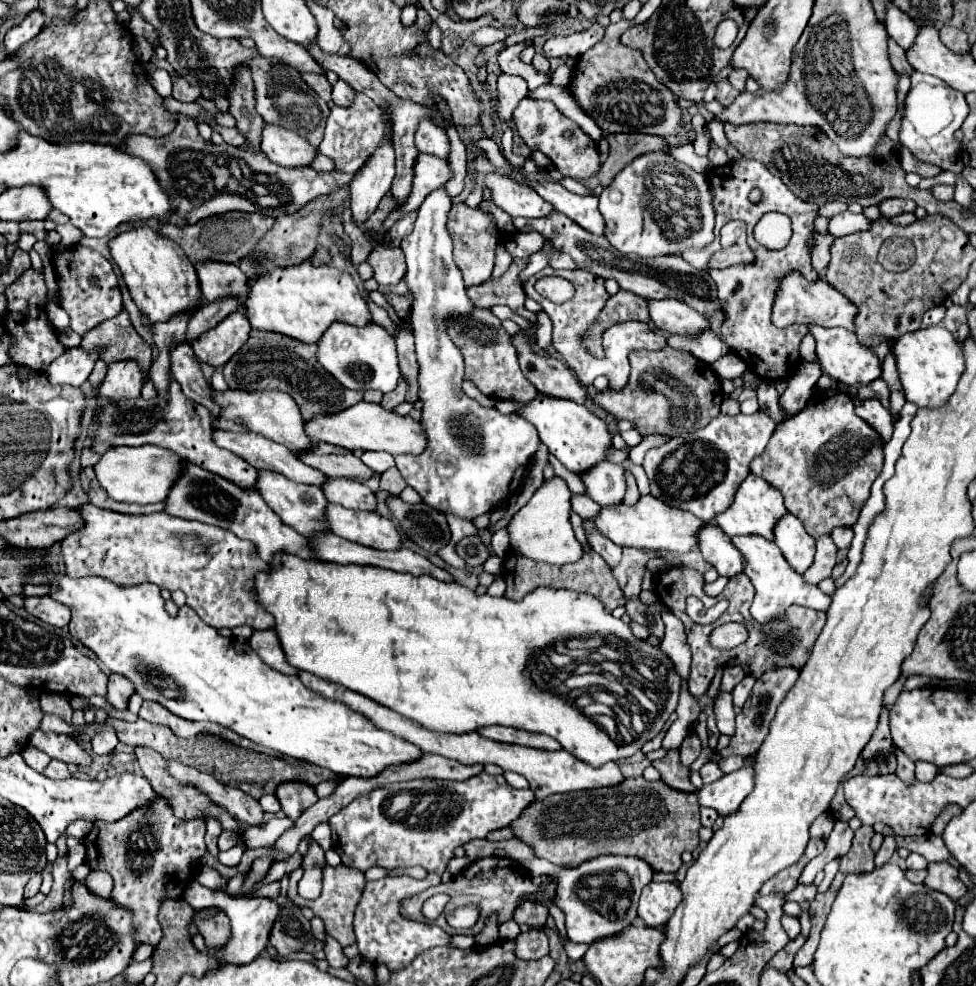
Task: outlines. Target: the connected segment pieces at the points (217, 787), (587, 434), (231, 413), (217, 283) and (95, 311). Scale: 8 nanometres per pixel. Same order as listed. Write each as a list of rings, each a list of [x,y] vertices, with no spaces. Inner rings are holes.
[[[168,761],[168,771],[172,777],[192,783],[198,789],[202,789],[212,801],[216,801],[218,805],[226,807],[234,817],[238,817],[242,823],[252,825],[252,827],[262,827],[264,825],[264,811],[260,807],[258,801],[254,801],[254,797],[246,795],[244,791],[220,785],[214,777],[210,777],[208,773],[200,773],[194,767],[186,767],[180,765],[176,761]]]
[[[538,395],[534,401],[526,403],[526,407],[518,411],[518,415],[528,419],[538,429],[540,441],[568,471],[576,475],[582,475],[586,473],[586,469],[592,469],[600,461],[606,461],[606,455],[612,449],[612,439],[606,423],[590,413],[584,405],[578,405],[574,401]]]
[[[216,391],[216,403],[222,407],[220,421],[236,421],[242,419],[246,427],[254,433],[260,433],[280,445],[286,445],[292,453],[304,453],[314,447],[314,441],[304,431],[304,421],[296,401],[282,391]]]
[[[196,263],[196,273],[200,279],[200,289],[206,301],[220,301],[234,297],[240,309],[246,307],[246,297],[250,293],[250,283],[246,275],[232,263]]]
[[[78,243],[72,245],[70,251],[54,255],[52,263],[58,275],[58,283],[62,287],[62,307],[72,319],[72,331],[84,335],[98,323],[112,319],[122,311],[118,276],[112,269],[112,263],[104,259],[100,253]]]

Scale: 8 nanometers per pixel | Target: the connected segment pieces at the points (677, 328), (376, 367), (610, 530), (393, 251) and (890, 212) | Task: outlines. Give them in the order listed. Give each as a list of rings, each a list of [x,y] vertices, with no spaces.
[[[676,299],[648,301],[648,309],[652,321],[670,335],[696,337],[710,329],[710,321],[706,317],[698,315],[692,307],[686,307],[682,301]]]
[[[334,323],[318,341],[318,363],[334,375],[346,389],[378,389],[382,393],[394,391],[400,381],[398,353],[394,349],[394,337],[380,325],[370,323],[366,327],[352,327],[346,323]]]
[[[652,495],[642,497],[636,505],[616,505],[616,507],[602,507],[600,515],[594,519],[596,529],[610,537],[620,547],[648,547],[656,551],[672,551],[672,553],[688,553],[698,547],[698,533],[708,521],[694,517],[690,511],[674,509],[664,505]]]
[[[376,247],[366,263],[372,265],[380,285],[398,285],[406,275],[406,257],[400,247]]]
[[[888,199],[880,203],[880,211],[884,217],[894,217],[900,213],[914,213],[916,203],[914,201],[906,201],[906,199]]]

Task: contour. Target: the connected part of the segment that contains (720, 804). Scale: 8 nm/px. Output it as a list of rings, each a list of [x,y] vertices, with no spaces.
[[[750,761],[746,767],[728,773],[714,783],[704,785],[698,791],[698,803],[700,807],[710,807],[718,811],[718,815],[728,817],[738,811],[740,803],[752,791],[752,785],[754,785],[754,769]]]

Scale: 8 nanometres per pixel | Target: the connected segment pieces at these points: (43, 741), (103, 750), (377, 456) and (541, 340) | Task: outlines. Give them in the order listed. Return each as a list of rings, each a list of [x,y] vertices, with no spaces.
[[[38,729],[30,735],[30,745],[38,747],[40,751],[48,753],[52,759],[58,759],[62,763],[74,763],[74,765],[82,765],[82,767],[92,765],[90,753],[86,753],[82,749],[82,745],[68,735],[58,735],[52,731],[42,733]]]
[[[106,725],[100,733],[94,735],[94,739],[90,743],[92,743],[92,751],[96,755],[110,755],[118,743],[118,737],[116,737],[116,731],[110,725]]]
[[[366,451],[360,459],[372,470],[379,473],[395,466],[394,457],[386,452]]]
[[[544,311],[538,313],[538,345],[542,349],[548,349],[552,345],[552,321]]]

